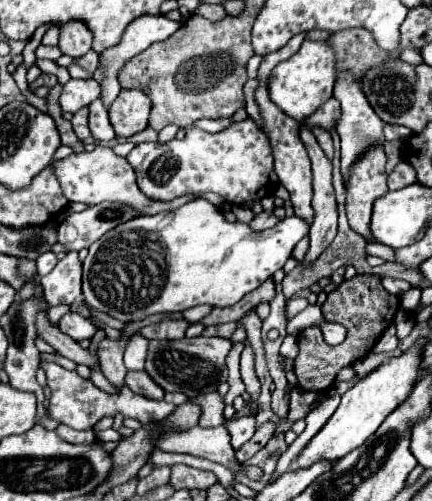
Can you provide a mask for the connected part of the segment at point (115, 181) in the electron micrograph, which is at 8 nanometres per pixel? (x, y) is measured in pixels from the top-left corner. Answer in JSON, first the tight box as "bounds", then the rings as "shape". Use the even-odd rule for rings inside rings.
{"bounds":[50,146,194,214],"shape":[[[96,146],[92,152],[72,154],[64,160],[54,160],[50,166],[54,166],[54,170],[58,170],[60,186],[64,190],[64,196],[70,202],[82,202],[82,204],[92,206],[92,204],[100,204],[104,200],[112,200],[112,202],[122,202],[122,204],[128,204],[136,210],[142,210],[144,214],[158,214],[164,210],[174,210],[182,204],[194,200],[194,196],[182,196],[182,198],[176,198],[172,202],[158,202],[158,200],[146,198],[140,192],[140,188],[136,186],[134,170],[126,162],[126,158],[116,156],[112,152],[112,148],[108,148],[108,146]]]}

